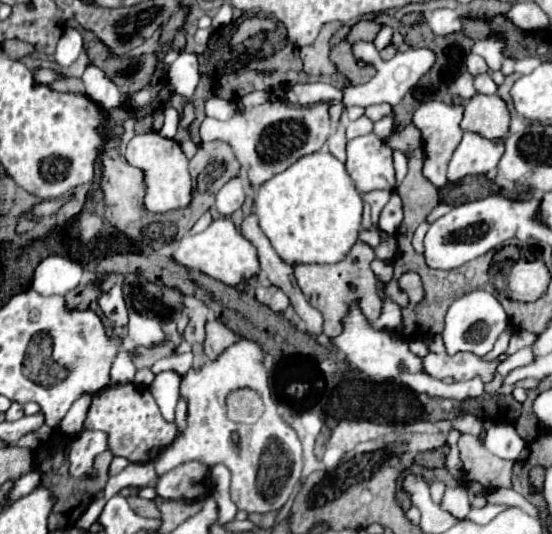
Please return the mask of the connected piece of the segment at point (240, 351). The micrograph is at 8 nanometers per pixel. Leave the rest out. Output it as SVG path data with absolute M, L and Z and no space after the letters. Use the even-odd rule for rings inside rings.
M239 338L215 360L189 370L187 378L181 382L181 396L187 400L187 428L171 448L163 450L153 460L157 474L165 474L189 460L197 460L207 466L225 464L231 470L231 500L239 510L265 514L285 506L301 478L303 448L297 432L285 424L277 412L277 404L271 400L263 360L265 352L255 340ZM243 386L257 390L265 402L265 414L253 426L235 424L225 414L225 396Z

